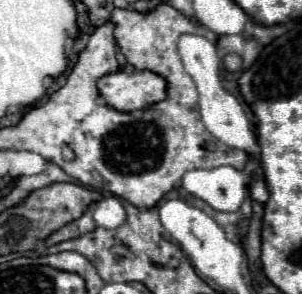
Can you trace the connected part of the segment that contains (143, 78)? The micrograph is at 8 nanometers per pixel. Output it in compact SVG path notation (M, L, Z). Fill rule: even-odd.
M118 70L102 76L96 86L104 102L118 112L142 110L166 96L164 78L148 70Z

